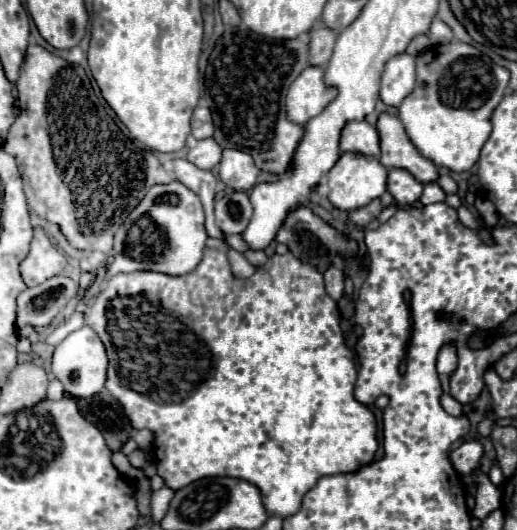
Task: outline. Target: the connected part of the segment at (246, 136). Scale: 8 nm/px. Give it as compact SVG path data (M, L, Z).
M245 25L225 27L205 71L203 105L213 113L215 141L221 147L247 151L261 171L285 173L305 131L303 125L287 119L285 97L289 85L307 65L309 43L305 39L269 39L249 31Z

